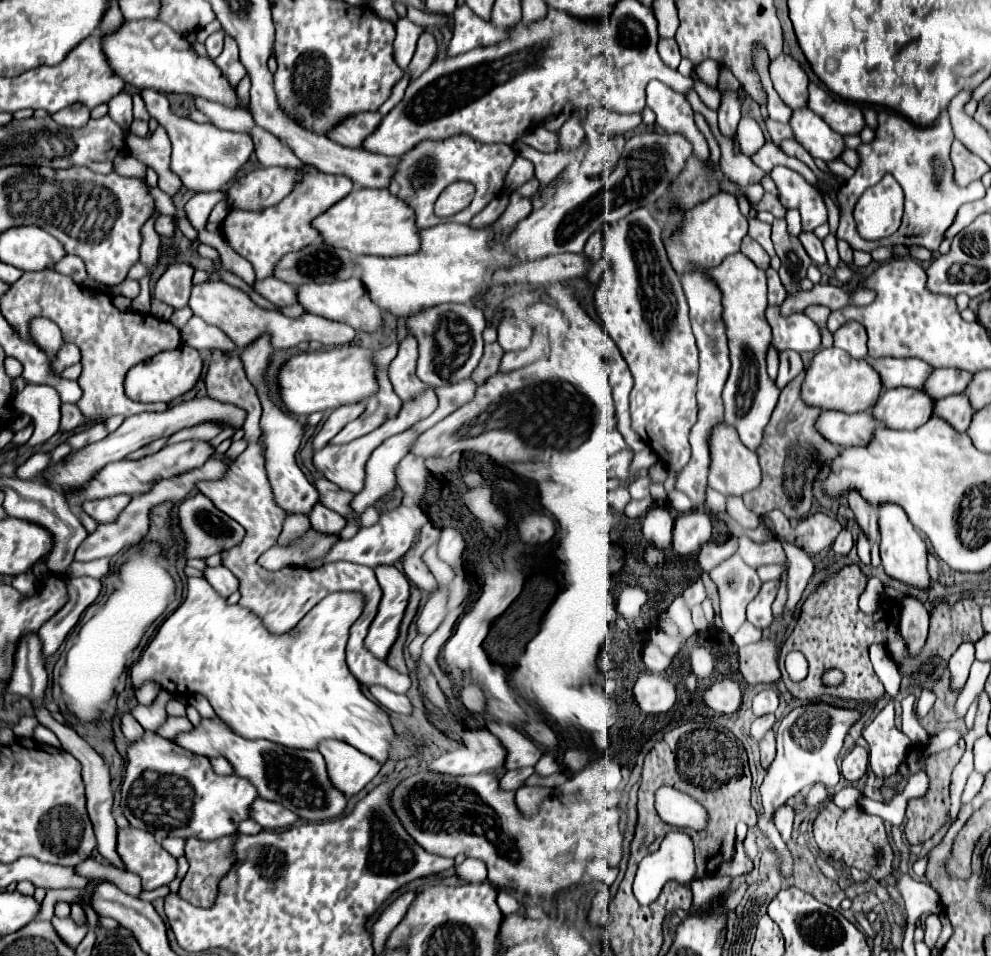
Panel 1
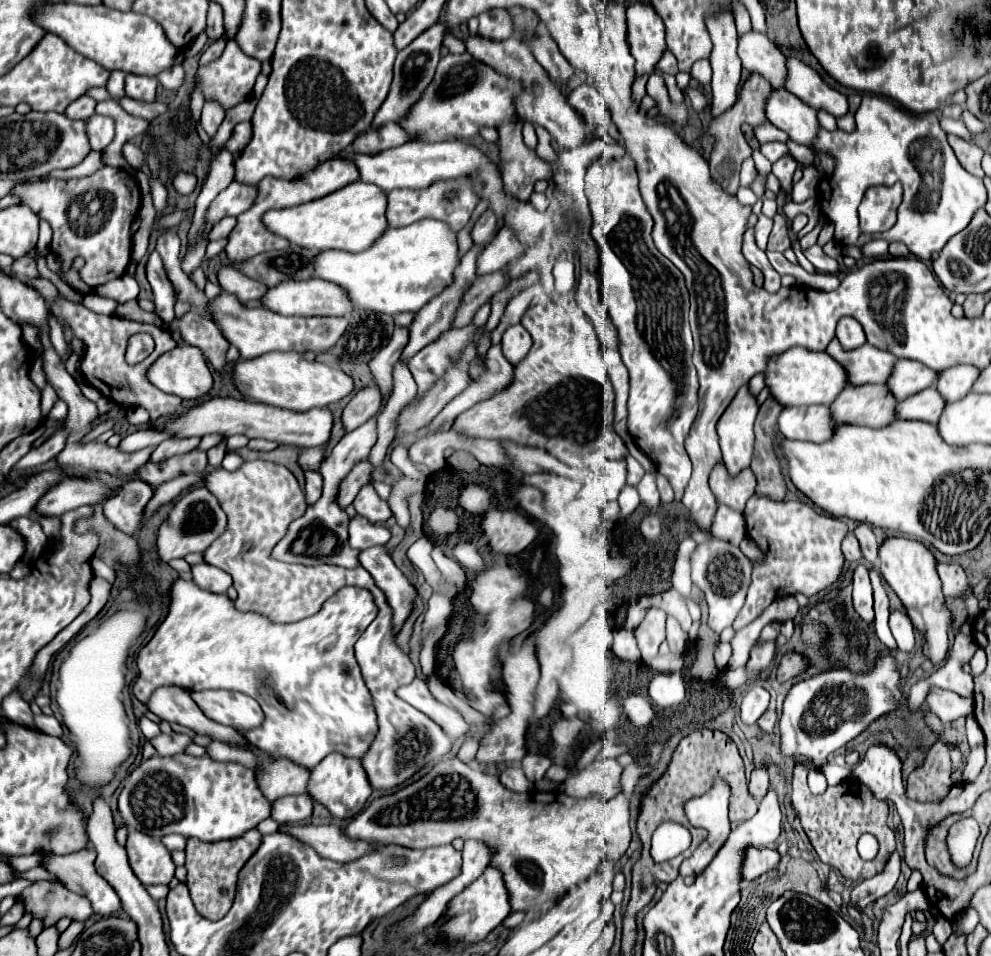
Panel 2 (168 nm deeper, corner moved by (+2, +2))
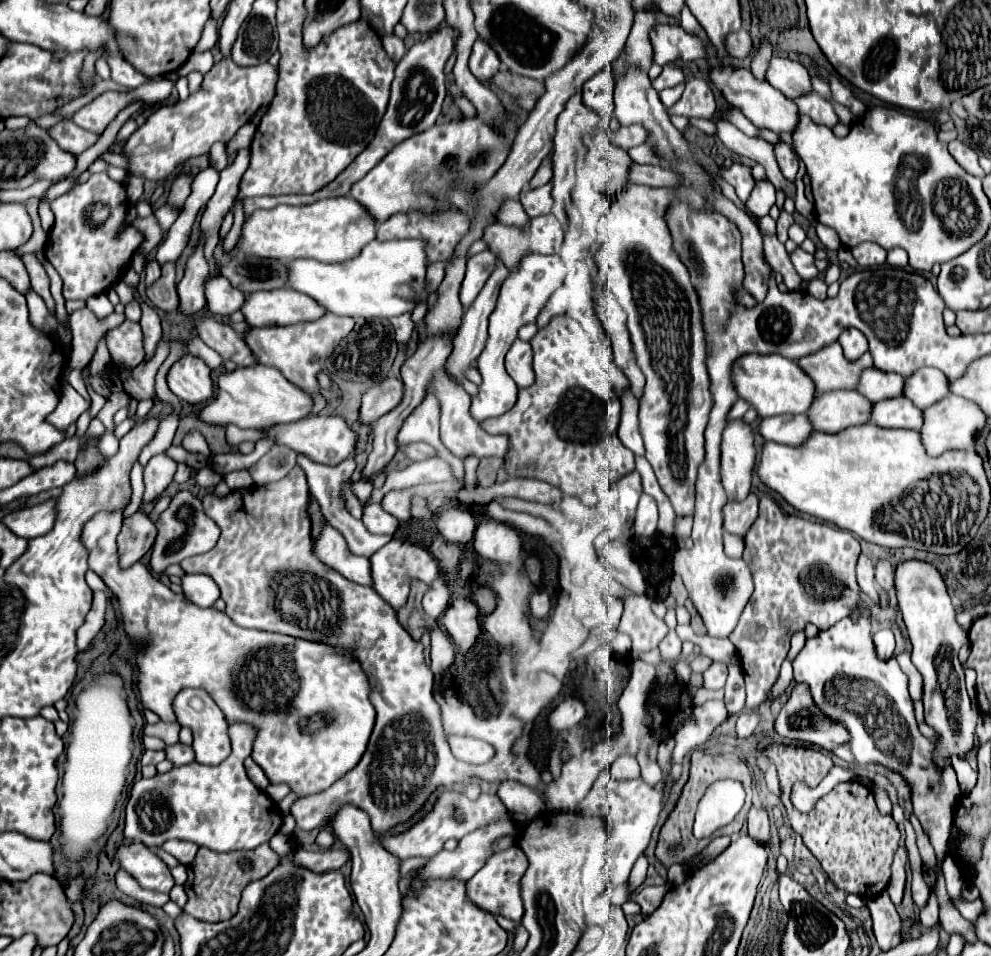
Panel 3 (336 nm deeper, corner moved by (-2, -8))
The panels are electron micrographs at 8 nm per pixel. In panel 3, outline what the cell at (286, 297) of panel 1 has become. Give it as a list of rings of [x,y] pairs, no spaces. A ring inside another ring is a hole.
[[[210,276],[204,282],[206,310],[212,316],[226,316],[240,310],[244,294],[238,288],[232,288],[224,276]]]

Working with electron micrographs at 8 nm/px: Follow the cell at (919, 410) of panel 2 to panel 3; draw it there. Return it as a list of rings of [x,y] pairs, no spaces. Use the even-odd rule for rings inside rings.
[[[904,396],[898,398],[886,398],[872,404],[870,422],[880,428],[920,428],[920,410],[910,400],[904,400]]]

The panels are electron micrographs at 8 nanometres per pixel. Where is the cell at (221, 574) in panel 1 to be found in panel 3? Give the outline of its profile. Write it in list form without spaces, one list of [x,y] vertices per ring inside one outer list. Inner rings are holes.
[[[184,574],[182,594],[186,600],[190,600],[200,608],[208,608],[220,598],[220,590],[216,588],[216,582],[204,574]]]

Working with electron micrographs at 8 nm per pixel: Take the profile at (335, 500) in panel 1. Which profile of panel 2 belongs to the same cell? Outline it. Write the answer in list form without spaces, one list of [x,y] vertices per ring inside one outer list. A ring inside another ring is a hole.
[[[372,484],[362,486],[352,504],[354,504],[356,512],[358,512],[360,516],[368,518],[370,522],[386,522],[386,520],[392,516],[388,504],[376,494],[376,490],[374,490]]]

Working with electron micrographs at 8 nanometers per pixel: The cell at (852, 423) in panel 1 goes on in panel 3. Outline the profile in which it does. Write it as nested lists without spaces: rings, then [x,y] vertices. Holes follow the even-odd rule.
[[[782,414],[782,416],[772,416],[772,418],[762,418],[760,422],[760,434],[764,440],[796,446],[802,444],[812,432],[812,426],[808,424],[808,418],[804,414],[792,416],[792,414]]]

